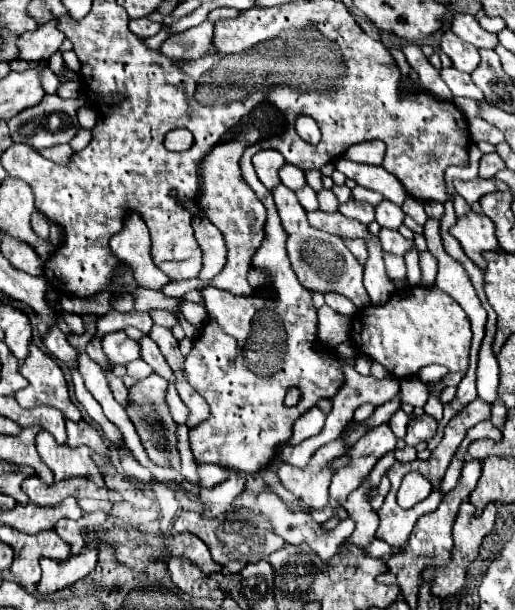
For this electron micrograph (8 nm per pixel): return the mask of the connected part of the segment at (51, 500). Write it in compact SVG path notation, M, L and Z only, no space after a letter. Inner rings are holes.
M32 475L22 483L22 489L38 505L58 505L60 503L60 483L46 485L36 475Z

